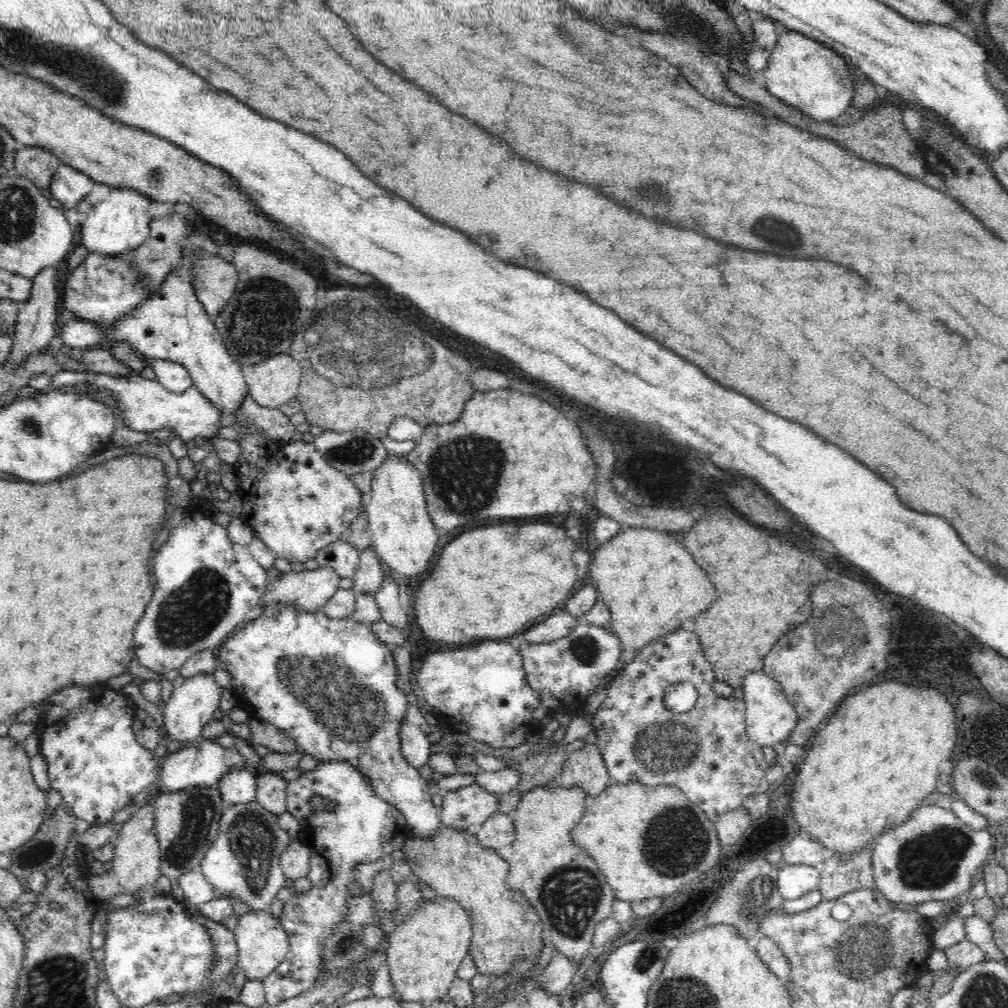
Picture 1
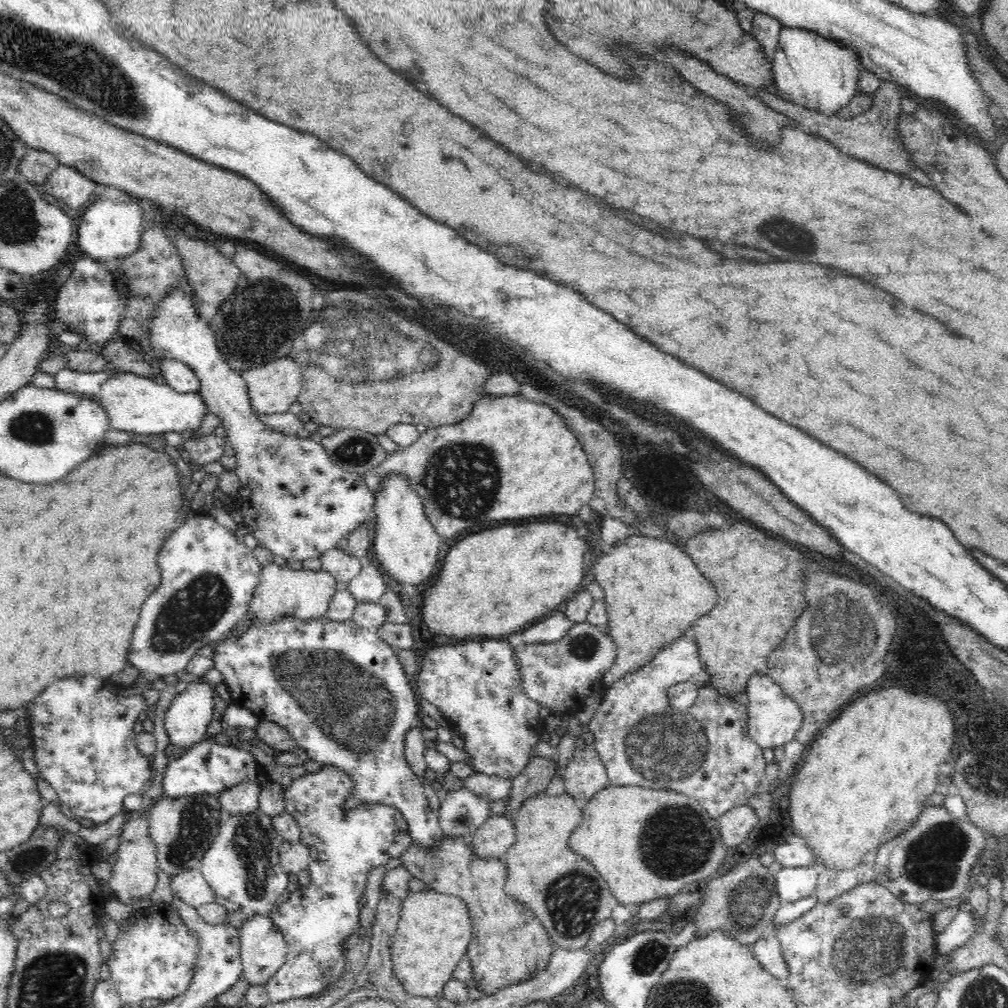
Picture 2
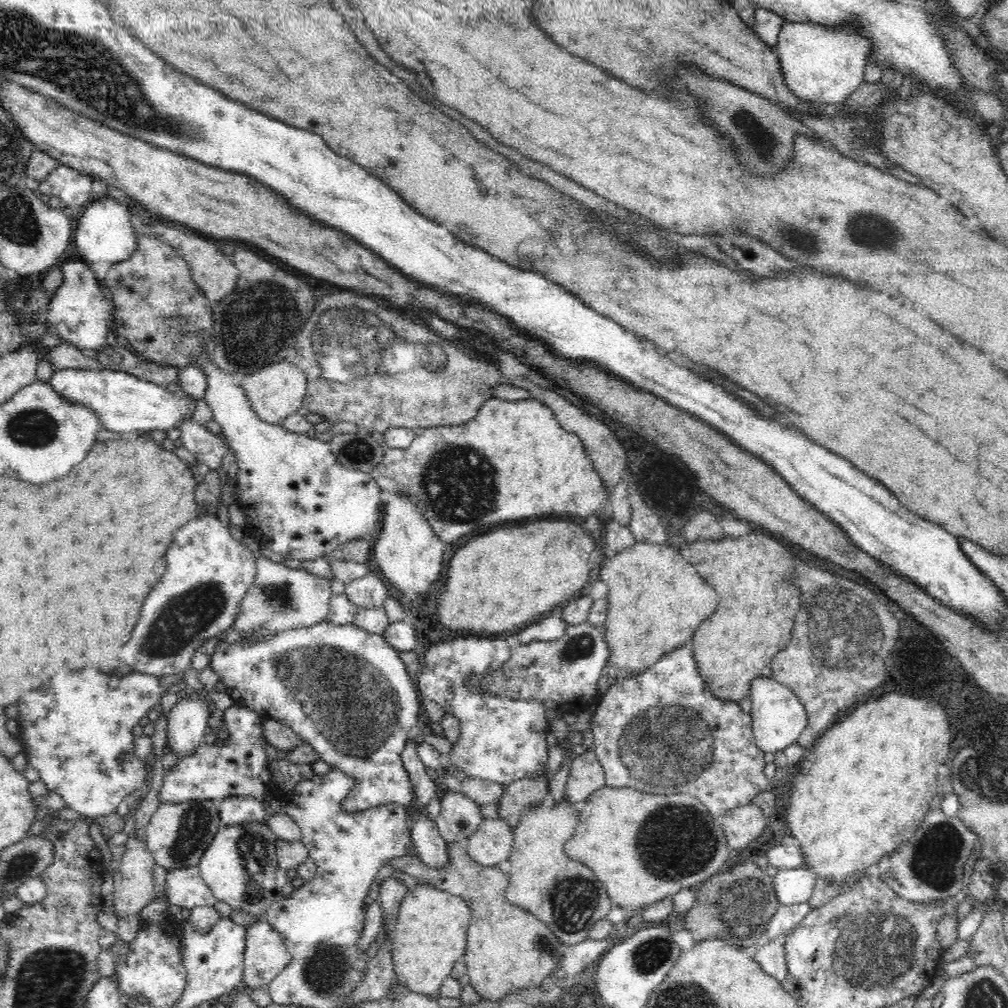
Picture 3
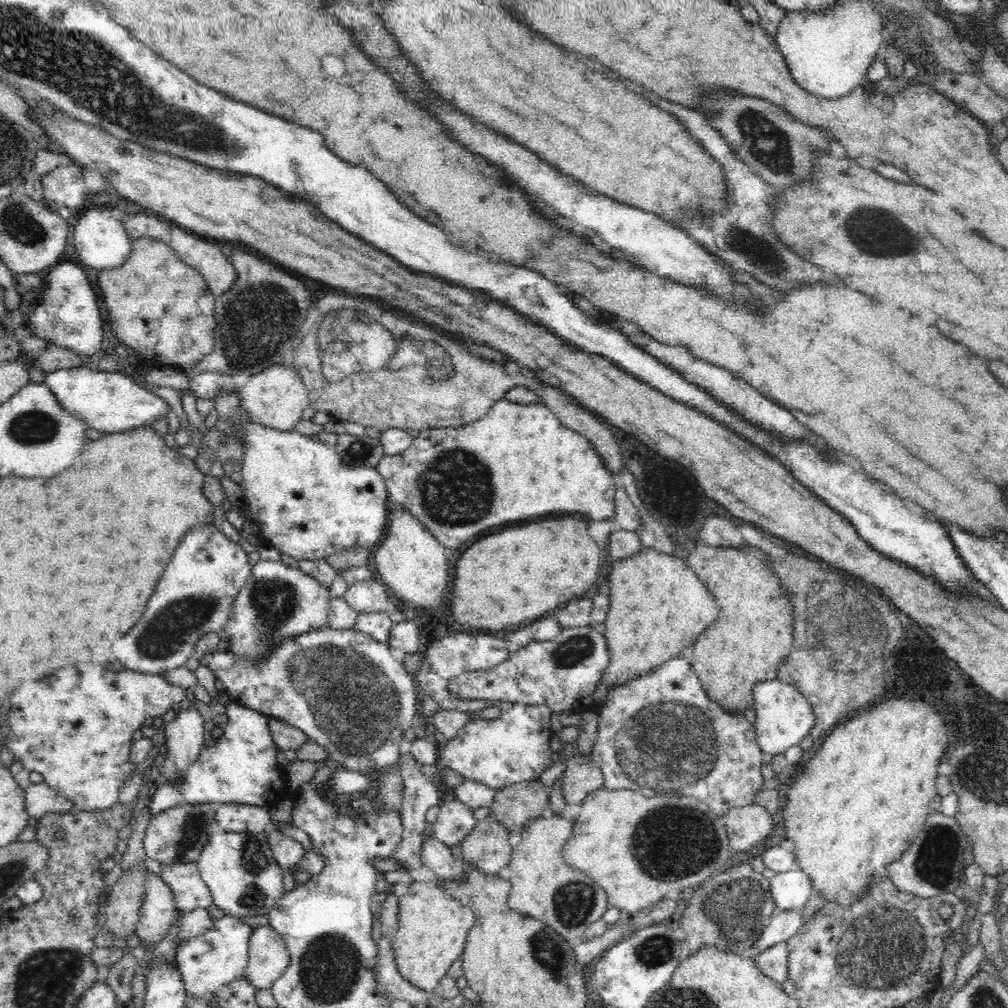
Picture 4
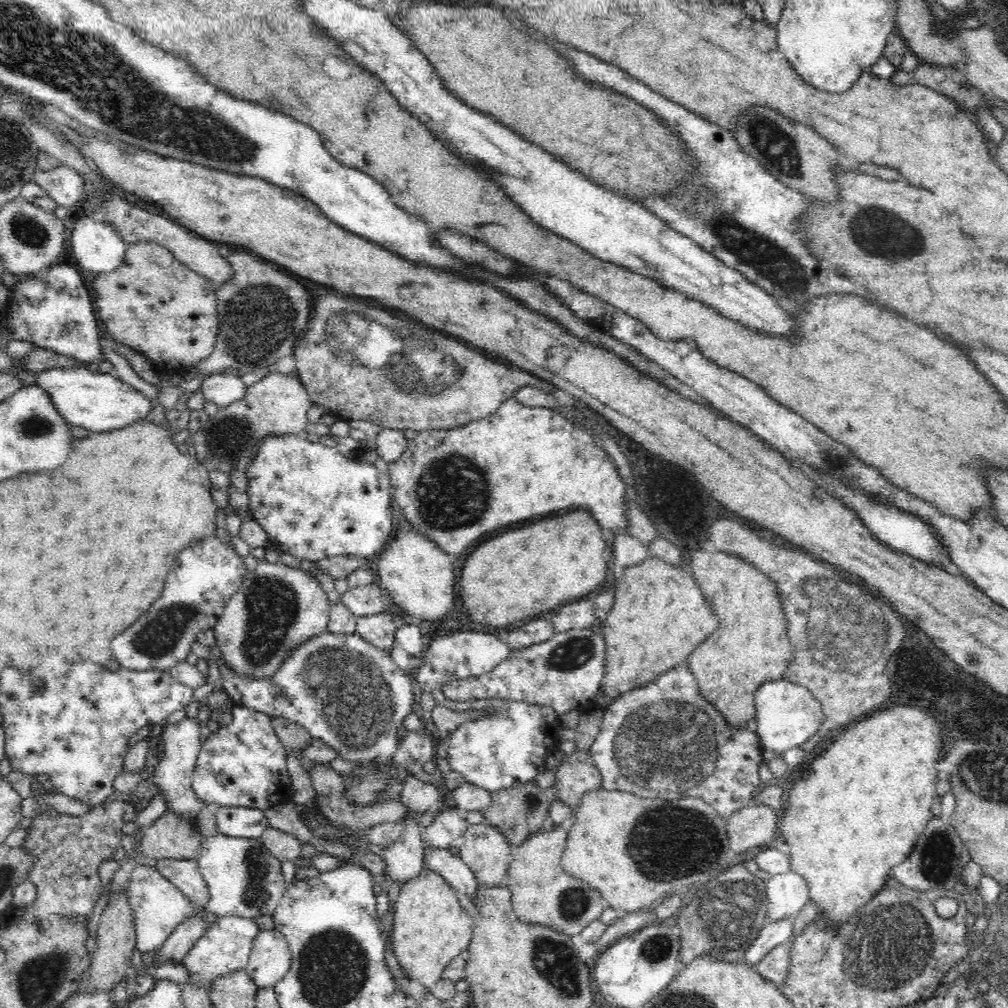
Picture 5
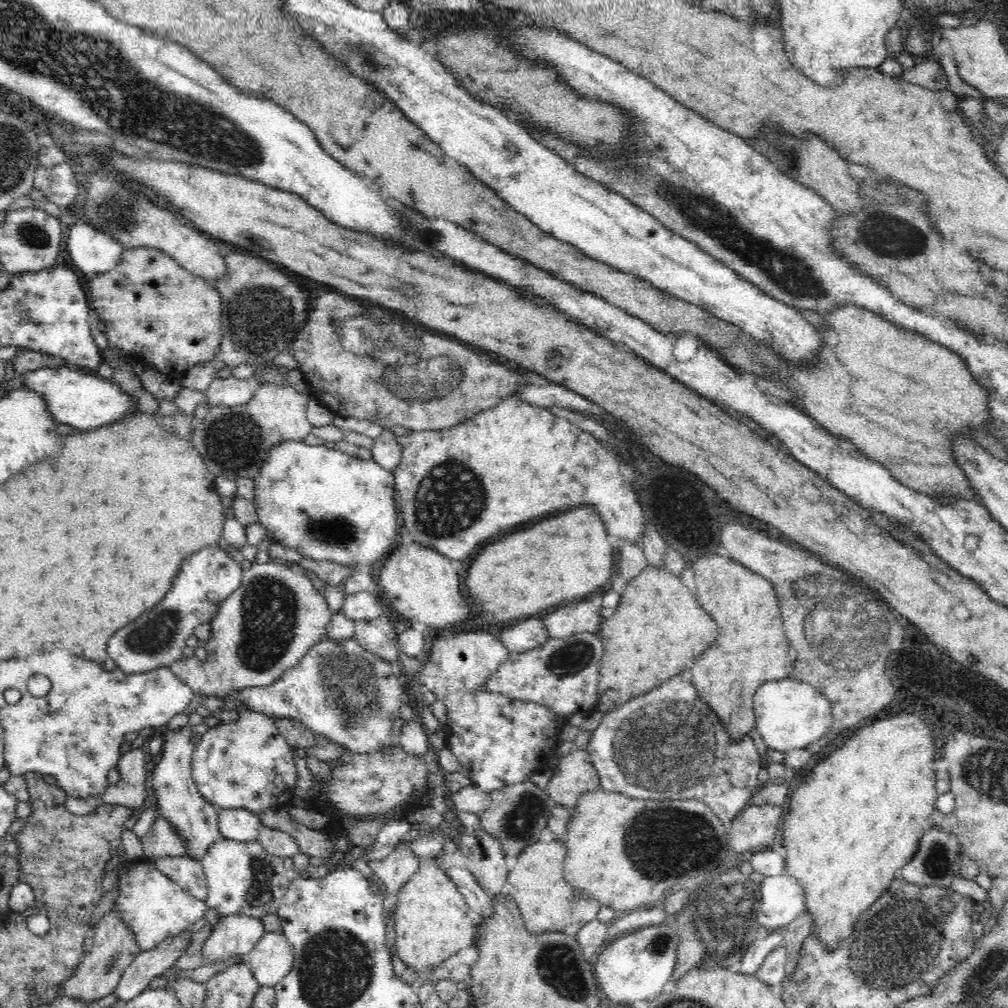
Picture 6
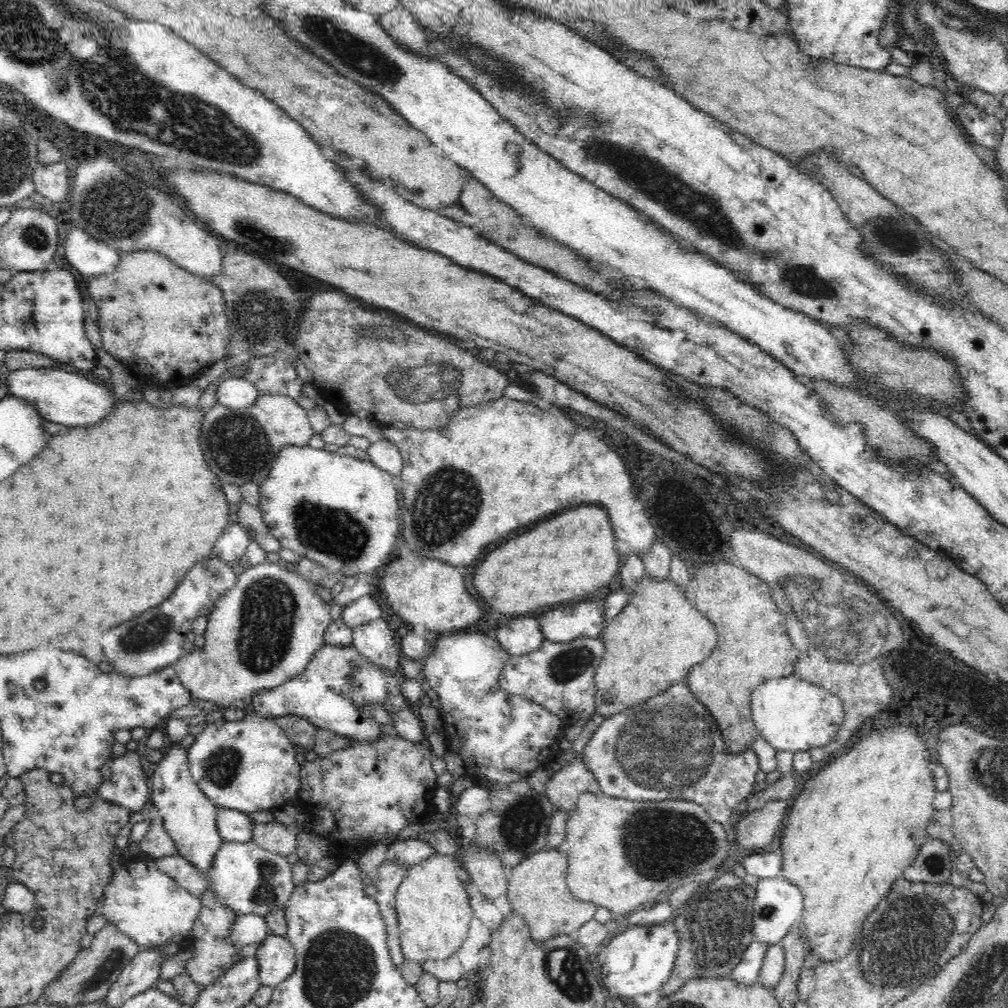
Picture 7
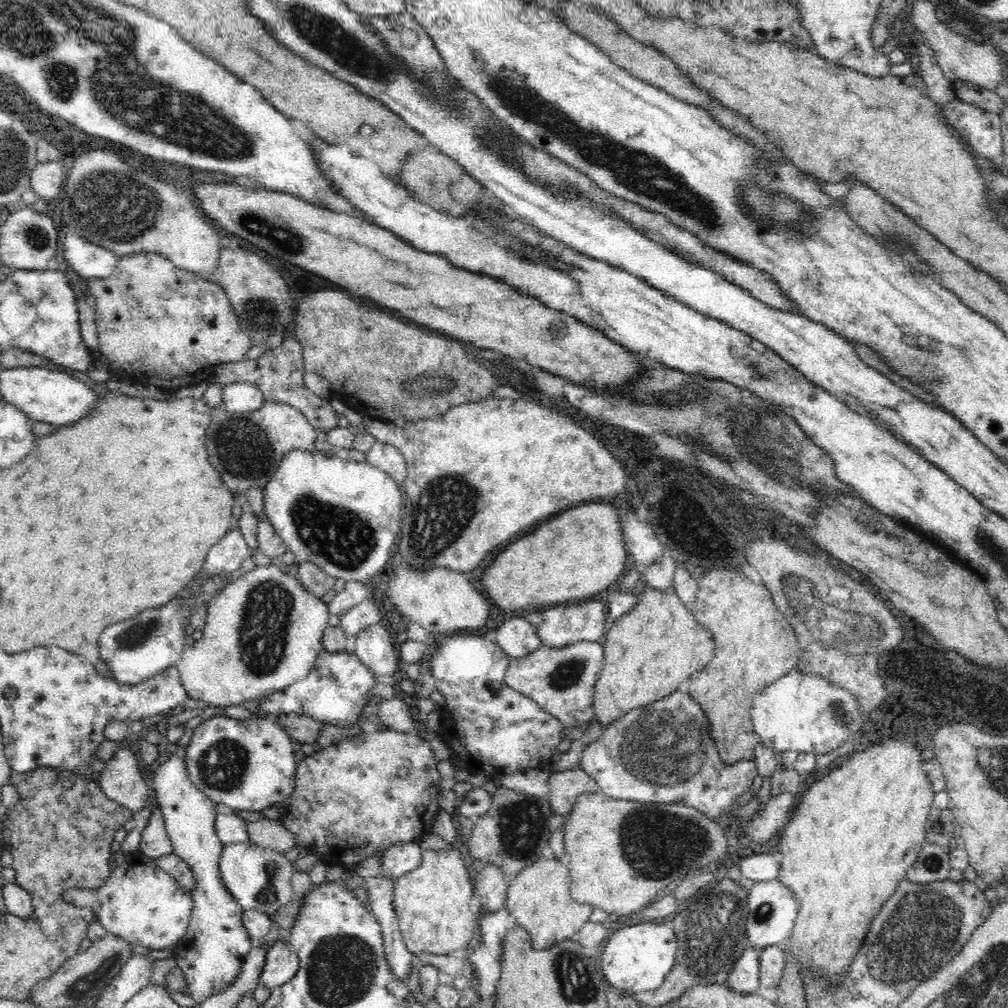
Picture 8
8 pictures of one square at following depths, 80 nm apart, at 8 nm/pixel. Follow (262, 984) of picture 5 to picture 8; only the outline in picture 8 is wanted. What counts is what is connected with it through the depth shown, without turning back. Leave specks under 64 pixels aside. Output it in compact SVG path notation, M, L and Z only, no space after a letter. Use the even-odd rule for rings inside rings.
M278 938L266 953L265 963L261 971L260 982L269 989L282 986L294 978L299 969L299 956L288 939Z

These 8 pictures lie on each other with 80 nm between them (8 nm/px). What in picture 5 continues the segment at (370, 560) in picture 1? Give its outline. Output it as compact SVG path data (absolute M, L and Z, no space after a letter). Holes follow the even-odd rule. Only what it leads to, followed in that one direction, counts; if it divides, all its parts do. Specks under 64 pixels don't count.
M377 582L348 589L340 596L341 602L355 616L374 616L385 612L382 590Z

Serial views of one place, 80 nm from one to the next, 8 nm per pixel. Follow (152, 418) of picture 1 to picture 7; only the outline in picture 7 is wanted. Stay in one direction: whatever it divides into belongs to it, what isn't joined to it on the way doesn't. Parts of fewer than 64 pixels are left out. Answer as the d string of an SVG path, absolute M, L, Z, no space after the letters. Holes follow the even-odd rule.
M22 368L10 371L6 384L8 394L32 403L44 420L61 424L64 429L98 424L98 420L104 420L114 410L118 400L108 382L96 384L84 376L62 369Z

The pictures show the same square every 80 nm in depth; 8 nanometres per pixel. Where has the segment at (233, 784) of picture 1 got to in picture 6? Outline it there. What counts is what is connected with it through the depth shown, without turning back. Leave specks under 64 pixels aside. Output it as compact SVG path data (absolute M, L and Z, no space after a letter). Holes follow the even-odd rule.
M246 808L218 809L218 822L222 837L240 842L257 840L258 830L263 826L258 813L254 813Z

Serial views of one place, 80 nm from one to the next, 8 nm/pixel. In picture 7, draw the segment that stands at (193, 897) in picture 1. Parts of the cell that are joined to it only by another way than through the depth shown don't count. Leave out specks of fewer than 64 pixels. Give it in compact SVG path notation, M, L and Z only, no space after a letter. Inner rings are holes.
M180 853L156 859L156 865L158 869L170 875L170 878L173 878L182 888L194 896L202 896L208 888L204 873L194 867L194 864L191 864L186 858L183 858Z

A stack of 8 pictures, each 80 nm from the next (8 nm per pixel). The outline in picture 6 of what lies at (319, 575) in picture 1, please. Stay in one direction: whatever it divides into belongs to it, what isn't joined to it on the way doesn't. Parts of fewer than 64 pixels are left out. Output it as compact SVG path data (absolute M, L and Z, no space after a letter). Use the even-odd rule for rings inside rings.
M273 560L262 564L254 562L242 574L241 586L223 600L214 621L210 622L211 638L204 642L208 654L206 661L202 663L194 656L169 666L184 684L192 688L194 694L205 698L225 698L229 705L233 705L233 692L236 689L271 685L286 669L300 664L304 654L327 636L327 627L333 616L324 596L315 590L300 569L286 567L281 561Z

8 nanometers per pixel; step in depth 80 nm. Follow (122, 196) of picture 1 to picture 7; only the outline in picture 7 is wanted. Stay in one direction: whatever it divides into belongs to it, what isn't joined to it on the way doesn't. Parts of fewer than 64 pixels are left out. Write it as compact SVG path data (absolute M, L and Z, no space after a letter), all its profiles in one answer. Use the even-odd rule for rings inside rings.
M74 226L64 242L66 260L84 277L114 272L121 260L121 253L94 236L86 236L86 230Z

